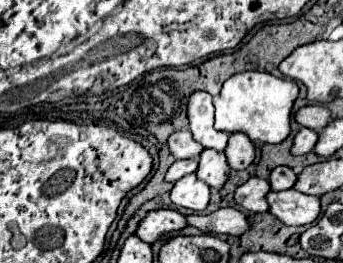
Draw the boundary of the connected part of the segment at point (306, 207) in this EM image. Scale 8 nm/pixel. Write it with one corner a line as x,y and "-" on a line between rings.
297,190
269,192
267,202
269,202
269,212
287,226
311,224
321,212
317,196
309,196

